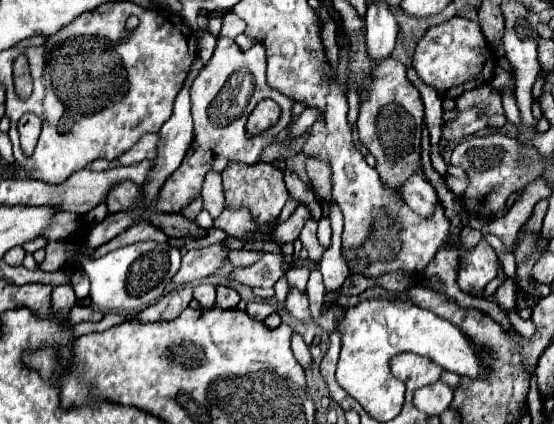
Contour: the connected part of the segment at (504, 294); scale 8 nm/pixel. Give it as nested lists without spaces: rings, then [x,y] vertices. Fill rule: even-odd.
[[[511,277],[505,279],[493,295],[495,295],[495,301],[501,305],[501,311],[509,311],[517,307],[517,285]]]

